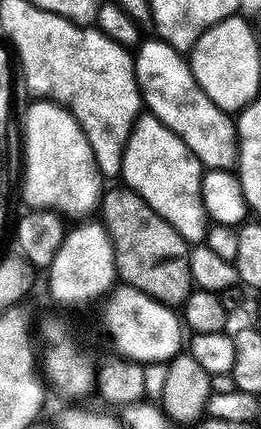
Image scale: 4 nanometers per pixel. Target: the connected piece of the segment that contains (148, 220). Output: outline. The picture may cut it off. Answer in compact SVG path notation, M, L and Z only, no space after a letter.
M117 185L103 192L98 213L113 245L116 273L121 284L146 293L170 308L179 308L194 289L188 268L189 244L138 193Z

